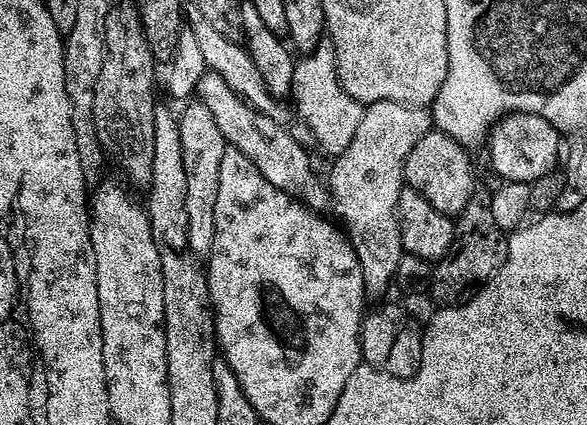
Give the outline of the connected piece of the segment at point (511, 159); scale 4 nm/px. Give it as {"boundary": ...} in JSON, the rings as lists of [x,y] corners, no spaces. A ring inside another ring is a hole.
{"boundary":[[[513,112],[499,119],[487,135],[487,146],[492,170],[504,182],[531,184],[534,180],[553,173],[562,158],[562,136],[554,124],[550,124],[550,120],[542,120],[542,116],[526,112]]]}

